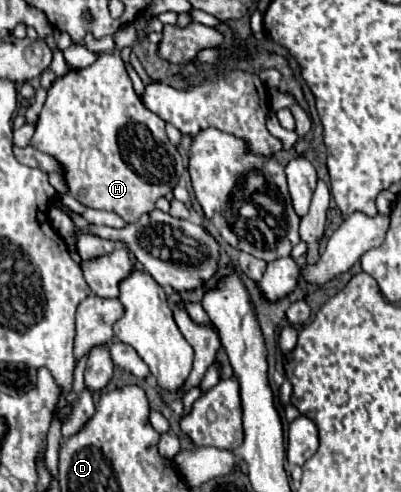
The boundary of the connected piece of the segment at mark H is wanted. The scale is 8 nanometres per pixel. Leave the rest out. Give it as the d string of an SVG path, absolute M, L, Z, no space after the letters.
M134 24L122 26L114 36L116 50L112 54L100 54L92 66L82 70L70 70L50 86L48 98L38 116L36 132L32 136L32 146L40 152L54 156L64 166L64 180L72 196L80 204L96 210L114 212L124 222L136 222L142 214L154 210L154 202L160 196L172 192L184 172L184 162L176 146L168 140L164 132L164 120L154 112L146 110L146 106L142 106L120 58L120 48L128 46L130 42L134 44L136 40Z

